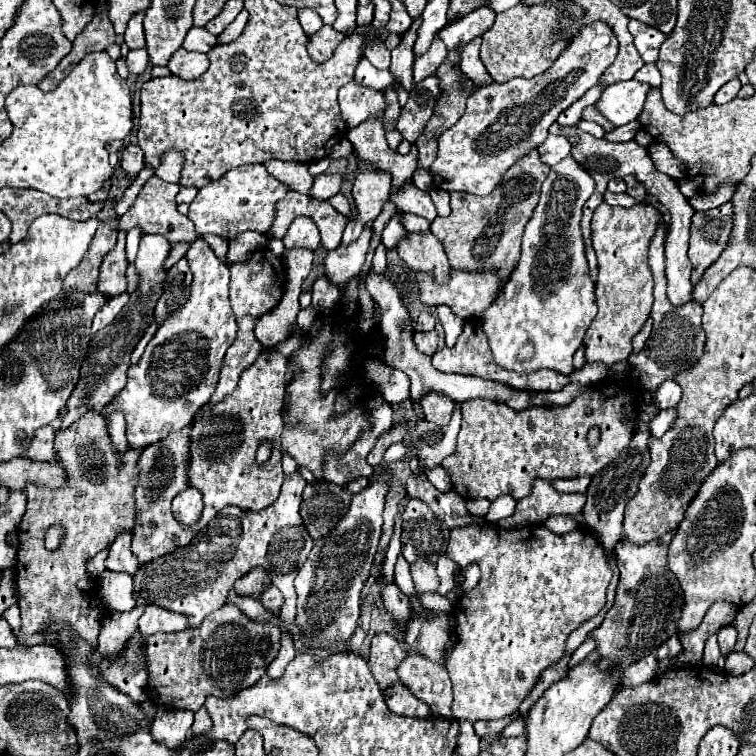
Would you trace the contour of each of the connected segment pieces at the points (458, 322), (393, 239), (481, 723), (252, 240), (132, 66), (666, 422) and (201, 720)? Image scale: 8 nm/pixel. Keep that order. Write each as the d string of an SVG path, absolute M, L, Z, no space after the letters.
M439 304L439 306L437 306L437 318L439 318L439 322L443 324L447 346L453 346L455 340L457 340L457 336L459 336L461 330L463 330L465 320L459 318L459 316L455 316L453 310L451 310L449 306L445 306L445 304Z
M395 212L391 218L389 218L389 222L385 224L385 230L383 230L383 244L387 246L387 248L393 248L397 242L401 242L409 232L405 230L405 226L403 226L403 222L401 222L401 218L403 218L403 212Z
M515 714L503 716L501 720L477 720L477 722L473 722L473 726L475 726L475 732L483 738L483 736L499 734L499 732L501 732L513 718L515 718Z
M245 232L241 236L237 236L235 240L229 242L229 252L227 252L227 262L235 264L235 262L243 262L245 258L249 258L251 252L255 252L259 246L265 246L267 238L265 234L257 234L257 232Z
M145 48L131 50L131 52L127 54L127 66L129 66L129 72L131 72L131 74L137 76L137 74L145 72L147 64L149 64L149 60L147 60L147 52L145 52Z
M667 408L667 410L659 412L659 414L655 416L655 420L649 424L651 434L653 434L655 438L661 438L661 436L673 426L673 420L675 420L675 418L677 418L677 408Z
M199 708L199 710L195 712L195 722L193 722L193 726L191 726L193 734L207 734L211 728L213 728L213 722L211 722L209 712L207 712L205 708Z

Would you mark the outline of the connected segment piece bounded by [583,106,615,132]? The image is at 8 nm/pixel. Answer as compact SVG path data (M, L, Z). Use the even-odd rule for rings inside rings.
M589 106L589 108L585 108L585 112L583 112L583 120L593 120L593 122L597 122L597 124L601 124L603 128L605 128L605 132L609 132L609 130L613 130L615 126L613 124L609 124L593 106Z

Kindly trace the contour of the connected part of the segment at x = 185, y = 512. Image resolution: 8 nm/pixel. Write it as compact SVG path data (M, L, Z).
M187 488L181 492L177 498L173 498L173 516L179 524L183 526L193 526L201 518L203 502L201 502L201 492L195 488Z

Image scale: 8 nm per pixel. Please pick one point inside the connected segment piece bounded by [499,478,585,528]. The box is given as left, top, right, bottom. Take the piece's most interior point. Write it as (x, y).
(543, 501)

